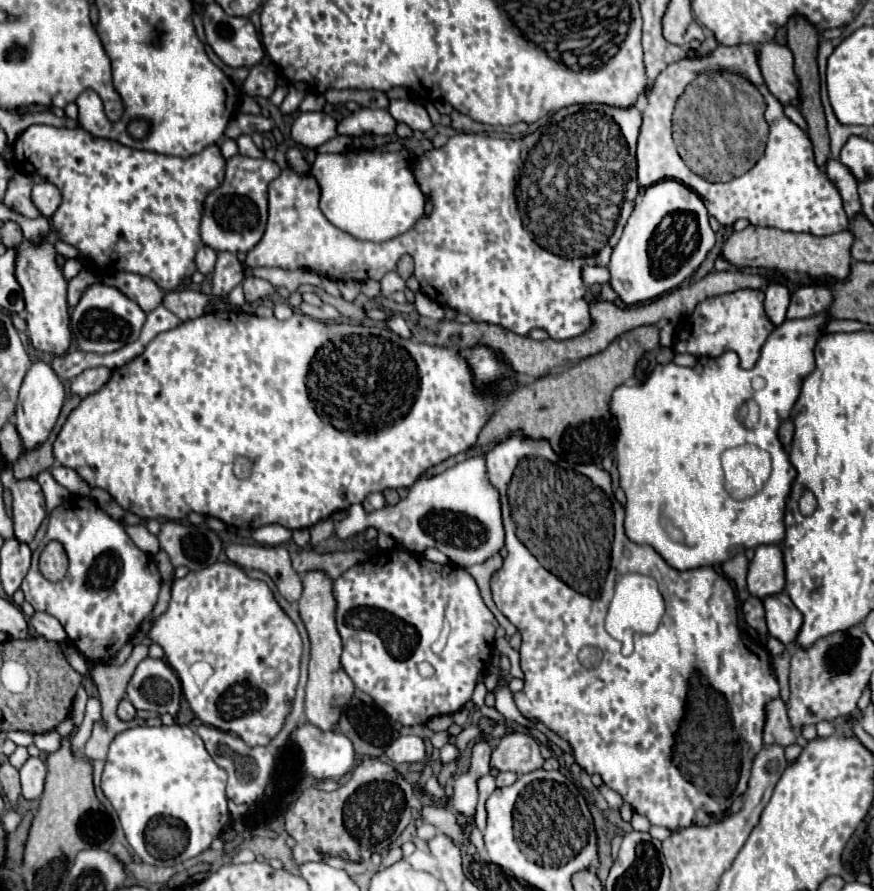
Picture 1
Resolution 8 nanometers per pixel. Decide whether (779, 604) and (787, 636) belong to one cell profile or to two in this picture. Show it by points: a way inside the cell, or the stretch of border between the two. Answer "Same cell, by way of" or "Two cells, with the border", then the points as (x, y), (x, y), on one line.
Same cell, by way of (781, 620)

